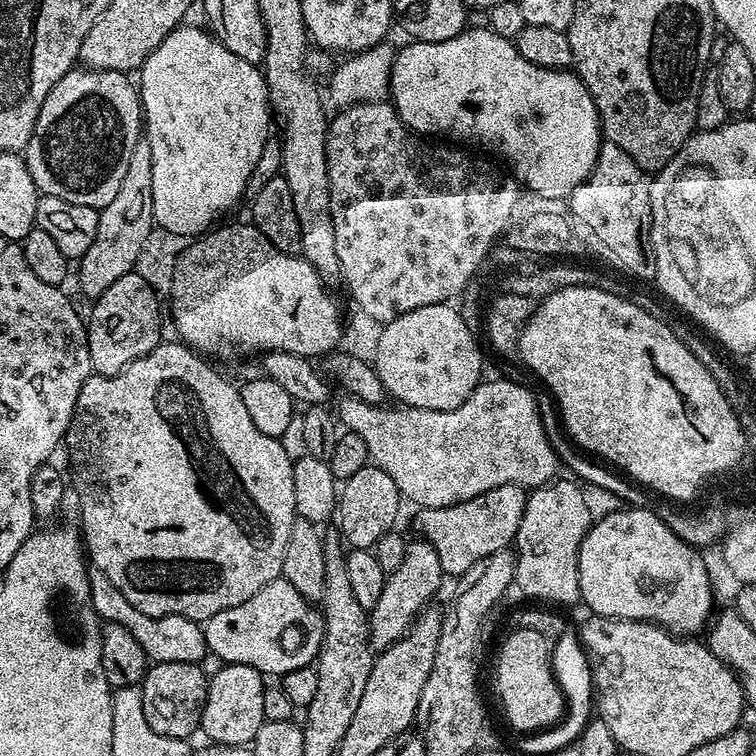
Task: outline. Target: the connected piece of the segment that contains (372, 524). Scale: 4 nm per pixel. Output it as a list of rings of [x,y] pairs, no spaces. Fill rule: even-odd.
[[[371,462],[362,470],[358,470],[358,474],[343,481],[338,488],[334,520],[335,523],[340,523],[338,531],[345,545],[349,549],[375,549],[378,538],[397,527],[400,504],[402,505],[402,497],[398,486],[394,486],[394,478],[390,478],[386,470],[377,468]]]

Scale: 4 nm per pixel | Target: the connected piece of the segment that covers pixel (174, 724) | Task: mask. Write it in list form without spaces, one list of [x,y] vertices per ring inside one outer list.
[[[162,662],[153,663],[144,673],[142,687],[142,710],[146,714],[146,722],[158,734],[166,734],[170,738],[179,740],[191,737],[192,731],[200,728],[200,715],[206,702],[209,677],[202,674],[199,664],[187,664],[186,662]]]

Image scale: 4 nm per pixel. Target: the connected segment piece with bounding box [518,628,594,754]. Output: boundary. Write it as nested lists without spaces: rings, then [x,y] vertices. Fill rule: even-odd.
[[[565,629],[562,638],[553,643],[552,669],[555,680],[565,696],[566,713],[563,720],[554,727],[518,739],[518,748],[524,754],[548,754],[566,745],[568,747],[579,739],[580,732],[591,719],[594,710],[594,681],[592,679],[591,660],[584,650],[579,635],[573,629]],[[592,710],[592,713],[590,713]]]

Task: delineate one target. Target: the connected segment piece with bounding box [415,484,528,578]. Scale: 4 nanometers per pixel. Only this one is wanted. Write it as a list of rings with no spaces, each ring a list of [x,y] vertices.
[[[518,484],[494,486],[494,490],[486,490],[486,494],[457,504],[419,509],[415,513],[415,535],[438,550],[438,562],[442,562],[445,577],[460,578],[474,562],[482,562],[482,558],[490,554],[505,551],[515,541],[527,501],[528,492]]]

